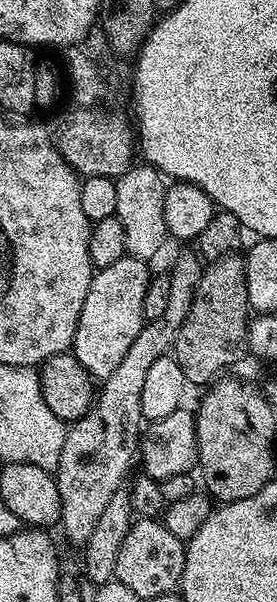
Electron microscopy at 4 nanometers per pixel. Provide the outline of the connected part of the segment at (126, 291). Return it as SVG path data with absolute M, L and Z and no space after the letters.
M125 255L113 262L113 266L105 266L92 275L89 294L85 294L85 306L81 306L73 345L73 355L91 377L105 378L113 374L129 346L133 346L133 338L141 334L145 323L145 290L149 290L153 275L152 269L147 268L150 268L148 261Z

